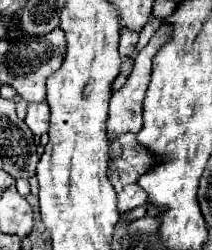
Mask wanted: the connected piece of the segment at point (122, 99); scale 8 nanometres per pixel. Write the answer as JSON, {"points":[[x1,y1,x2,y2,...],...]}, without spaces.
{"points":[[161,25,157,29,157,33,153,35,153,39,149,41,147,47,143,47,137,57,135,57,135,67,133,67,133,73,131,77,127,79,127,83,113,93,111,97,111,103,109,103,109,119,107,119,107,137,109,141,115,141,115,137,131,131,131,133,137,133,141,127,143,127,143,97,145,97,145,91,147,91,147,83,149,83,149,77,151,77,151,65,153,65,153,57,155,53,159,51,159,47,165,43,167,35,169,35,169,25]]}

